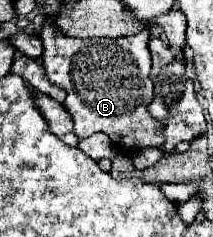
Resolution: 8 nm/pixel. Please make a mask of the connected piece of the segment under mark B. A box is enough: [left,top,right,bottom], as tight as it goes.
[38,20,162,154]

